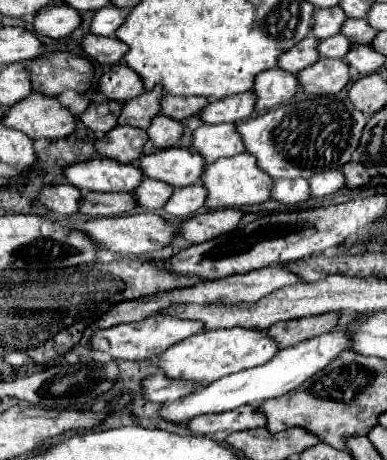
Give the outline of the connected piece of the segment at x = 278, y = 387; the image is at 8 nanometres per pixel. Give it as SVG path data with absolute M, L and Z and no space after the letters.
M335 328L325 336L317 336L317 340L307 340L305 344L297 344L297 348L285 348L279 350L267 364L257 366L257 368L249 368L245 372L237 372L233 376L225 376L221 380L215 380L213 384L205 384L199 386L195 392L183 396L181 400L175 400L171 404L165 404L163 408L159 408L159 416L167 422L173 424L185 424L195 416L201 414L219 414L219 412L227 412L233 408L239 408L241 404L247 406L257 406L263 400L269 398L277 398L283 396L285 392L291 392L295 388L299 388L309 376L317 374L321 368L325 368L325 364L329 364L329 360L335 360L339 352L347 350L349 344L349 336L343 328Z

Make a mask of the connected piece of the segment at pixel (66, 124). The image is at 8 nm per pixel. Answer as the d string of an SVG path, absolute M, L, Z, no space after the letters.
M33 92L25 100L11 106L3 124L13 130L21 130L33 140L57 140L75 132L77 118L57 98Z

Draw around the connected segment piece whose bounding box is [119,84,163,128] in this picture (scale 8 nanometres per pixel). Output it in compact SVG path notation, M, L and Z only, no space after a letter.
M157 84L153 92L145 92L141 96L135 96L133 100L127 100L119 124L149 128L151 120L161 112L161 96L163 96L163 86Z

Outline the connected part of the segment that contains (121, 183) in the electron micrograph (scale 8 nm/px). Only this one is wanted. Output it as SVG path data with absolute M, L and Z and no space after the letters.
M93 158L65 168L67 182L93 192L133 192L145 178L141 168L113 158Z

